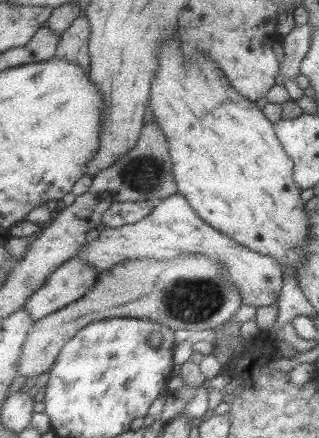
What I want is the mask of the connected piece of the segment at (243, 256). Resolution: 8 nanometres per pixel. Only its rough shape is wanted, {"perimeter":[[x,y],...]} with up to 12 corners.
{"perimeter":[[178,193],[140,221],[99,231],[76,257],[128,260],[218,258],[242,303],[278,303],[276,258],[204,222]]}

